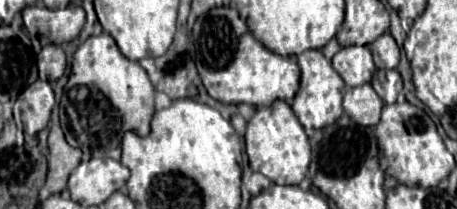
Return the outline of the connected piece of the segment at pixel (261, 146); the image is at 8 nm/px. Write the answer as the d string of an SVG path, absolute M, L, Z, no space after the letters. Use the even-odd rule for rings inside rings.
M276 100L272 106L258 108L246 128L246 154L250 168L264 174L276 184L300 184L310 164L308 136L294 116L292 108L284 100Z

